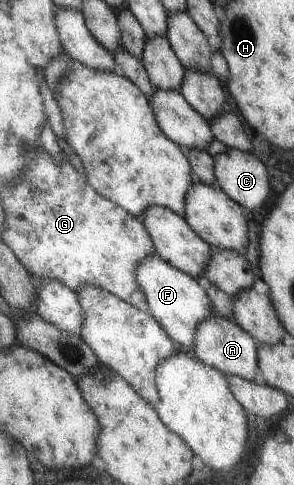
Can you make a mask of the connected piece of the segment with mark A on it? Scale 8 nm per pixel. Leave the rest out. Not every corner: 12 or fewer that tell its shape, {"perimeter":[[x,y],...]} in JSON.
{"perimeter":[[213,314],[194,333],[194,355],[225,375],[259,380],[257,340]]}

